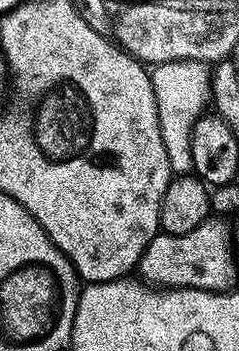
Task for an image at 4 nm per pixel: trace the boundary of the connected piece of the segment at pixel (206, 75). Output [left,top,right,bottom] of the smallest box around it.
[150,61,211,175]

